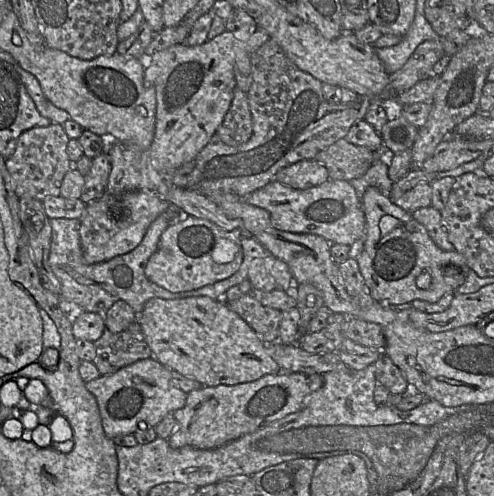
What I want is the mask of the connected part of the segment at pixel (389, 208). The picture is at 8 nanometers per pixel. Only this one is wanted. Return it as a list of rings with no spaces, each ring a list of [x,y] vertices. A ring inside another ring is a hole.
[[[368,187],[362,197],[362,207],[365,216],[366,241],[357,261],[364,281],[373,299],[393,307],[411,305],[414,300],[435,303],[448,293],[455,293],[470,271],[465,258],[454,251],[444,251],[438,248],[429,237],[426,229],[418,223],[411,214],[394,204],[389,197],[384,196],[377,188]],[[452,264],[458,268],[457,275],[445,276],[443,267]]]

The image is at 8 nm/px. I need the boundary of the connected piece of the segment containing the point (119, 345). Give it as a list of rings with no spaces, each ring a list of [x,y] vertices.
[[[105,329],[101,337],[93,343],[95,357],[92,362],[101,375],[112,374],[140,359],[153,357],[141,330],[111,332]]]

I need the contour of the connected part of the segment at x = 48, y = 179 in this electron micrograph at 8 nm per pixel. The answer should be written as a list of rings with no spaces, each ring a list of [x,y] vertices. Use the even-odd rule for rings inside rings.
[[[58,123],[34,127],[19,136],[14,153],[5,160],[13,190],[18,198],[31,197],[42,202],[48,196],[60,196],[63,178],[69,171],[70,160],[67,154],[69,140],[63,125]]]

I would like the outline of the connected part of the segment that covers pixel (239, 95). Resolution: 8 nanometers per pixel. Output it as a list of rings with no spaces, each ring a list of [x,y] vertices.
[[[235,87],[231,105],[217,129],[217,134],[225,144],[239,146],[246,143],[252,133],[253,122],[247,94]]]

